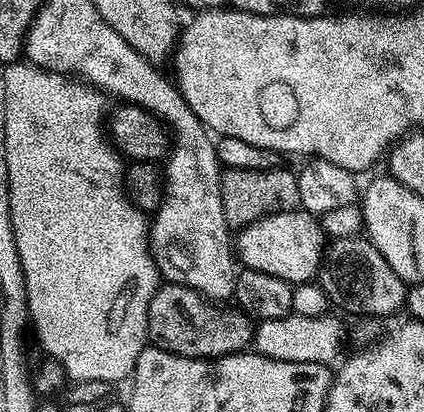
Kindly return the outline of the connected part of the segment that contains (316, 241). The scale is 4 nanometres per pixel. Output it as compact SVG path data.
M302 208L281 212L238 231L237 258L246 269L269 272L292 284L310 283L323 262L323 237L323 224L316 215Z

